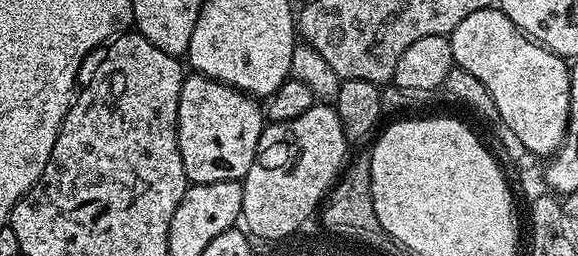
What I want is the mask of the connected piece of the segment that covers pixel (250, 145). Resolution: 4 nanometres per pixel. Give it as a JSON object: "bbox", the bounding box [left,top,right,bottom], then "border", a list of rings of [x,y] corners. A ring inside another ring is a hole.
{"bbox":[178,72,264,185],"border":[[[191,72],[183,76],[178,104],[178,146],[180,159],[184,163],[187,182],[203,185],[204,183],[224,183],[241,181],[248,167],[252,167],[254,156],[258,153],[258,140],[264,128],[264,109],[249,93],[233,89],[230,85],[206,77],[202,73]]]}

